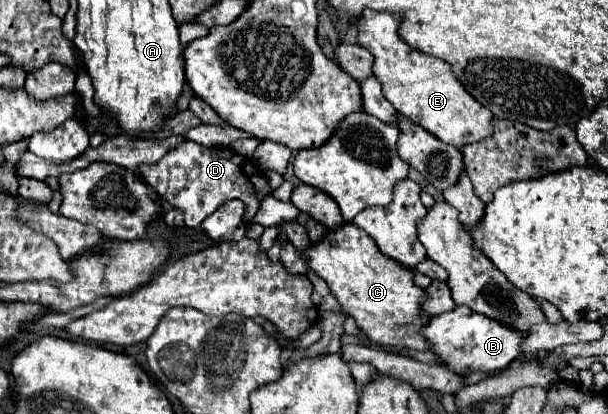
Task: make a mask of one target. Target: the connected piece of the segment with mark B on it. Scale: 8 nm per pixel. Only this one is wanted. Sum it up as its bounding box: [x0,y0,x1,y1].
[424,306,528,374]

